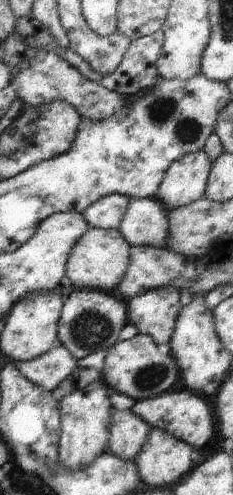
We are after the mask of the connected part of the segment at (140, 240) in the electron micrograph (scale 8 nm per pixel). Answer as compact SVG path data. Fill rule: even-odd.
M156 197L129 198L126 213L117 230L129 246L166 249L167 206Z

